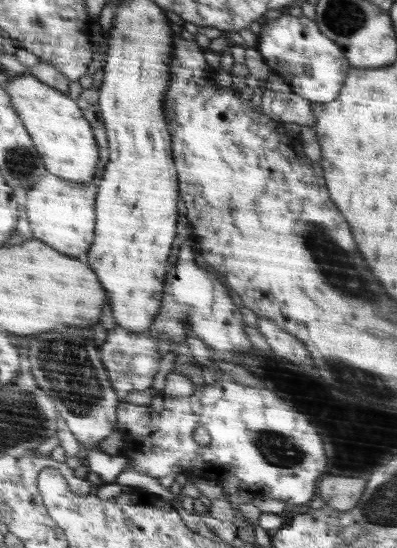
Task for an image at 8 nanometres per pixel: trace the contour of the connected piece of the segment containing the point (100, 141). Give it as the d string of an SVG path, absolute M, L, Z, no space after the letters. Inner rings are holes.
M97 87L83 89L79 99L75 102L83 117L89 122L91 131L100 149L100 162L96 166L95 182L103 176L108 161L111 160L111 151L109 150L108 127L105 126L104 111L100 105L100 90Z

